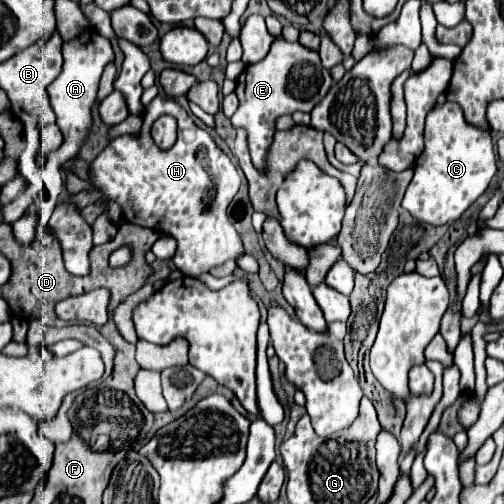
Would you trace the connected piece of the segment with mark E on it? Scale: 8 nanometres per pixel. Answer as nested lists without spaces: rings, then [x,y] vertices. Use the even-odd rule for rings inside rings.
[[[276,39],[270,47],[270,53],[254,63],[248,65],[242,73],[244,79],[238,79],[238,99],[240,107],[236,115],[230,119],[232,127],[242,127],[248,133],[248,149],[252,155],[252,163],[258,171],[266,171],[266,157],[270,145],[274,141],[274,121],[282,115],[292,115],[296,111],[310,113],[328,93],[332,85],[330,71],[322,67],[318,51],[302,47],[302,43],[290,43],[286,39]]]

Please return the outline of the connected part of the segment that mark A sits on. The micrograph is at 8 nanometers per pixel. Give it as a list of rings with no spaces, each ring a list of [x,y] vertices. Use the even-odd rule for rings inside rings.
[[[94,27],[80,33],[74,41],[64,43],[62,53],[64,53],[62,73],[48,87],[52,109],[56,113],[56,123],[64,135],[64,143],[56,151],[48,153],[48,157],[46,157],[46,171],[52,171],[52,173],[60,173],[60,167],[68,159],[76,157],[78,151],[82,149],[84,141],[88,139],[90,127],[92,127],[92,107],[94,107],[96,97],[98,97],[100,75],[104,71],[104,65],[114,59],[114,51],[112,51],[110,41],[100,37],[94,31]]]

